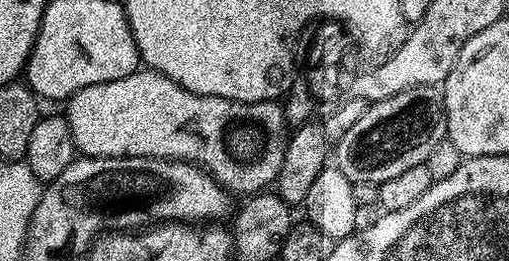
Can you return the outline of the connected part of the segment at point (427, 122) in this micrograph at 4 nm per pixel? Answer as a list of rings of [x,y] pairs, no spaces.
[[[436,87],[406,89],[394,97],[386,97],[368,106],[361,119],[346,132],[346,137],[342,137],[334,144],[334,166],[342,173],[346,173],[346,177],[353,184],[358,181],[370,181],[379,185],[390,181],[390,177],[396,176],[397,173],[403,173],[406,169],[414,169],[414,165],[425,163],[434,145],[445,139],[447,133],[443,94]]]

